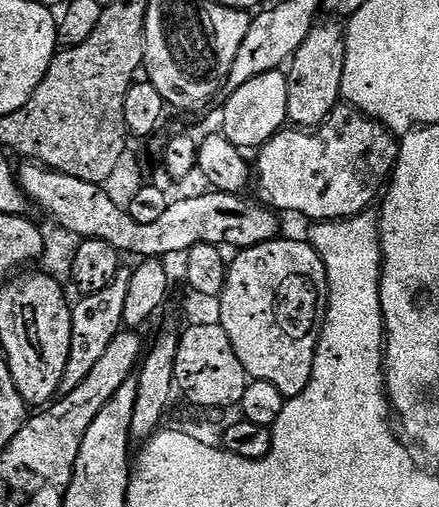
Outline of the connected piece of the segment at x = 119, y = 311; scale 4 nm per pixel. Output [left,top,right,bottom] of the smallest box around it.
[59,270,131,396]

